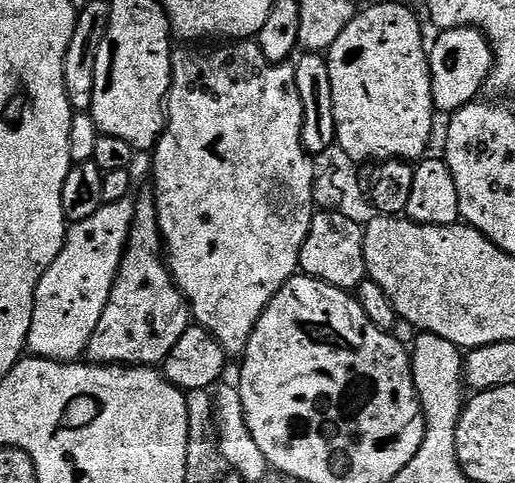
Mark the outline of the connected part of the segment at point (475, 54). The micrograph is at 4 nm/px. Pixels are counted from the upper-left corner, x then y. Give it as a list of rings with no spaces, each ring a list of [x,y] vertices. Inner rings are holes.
[[[454,27],[448,31],[440,30],[438,34],[435,44],[432,42],[429,47],[433,101],[435,102],[436,112],[443,113],[443,111],[447,111],[446,113],[454,113],[480,98],[479,90],[483,86],[485,88],[488,86],[491,69],[495,66],[495,52],[493,44],[476,27]]]

